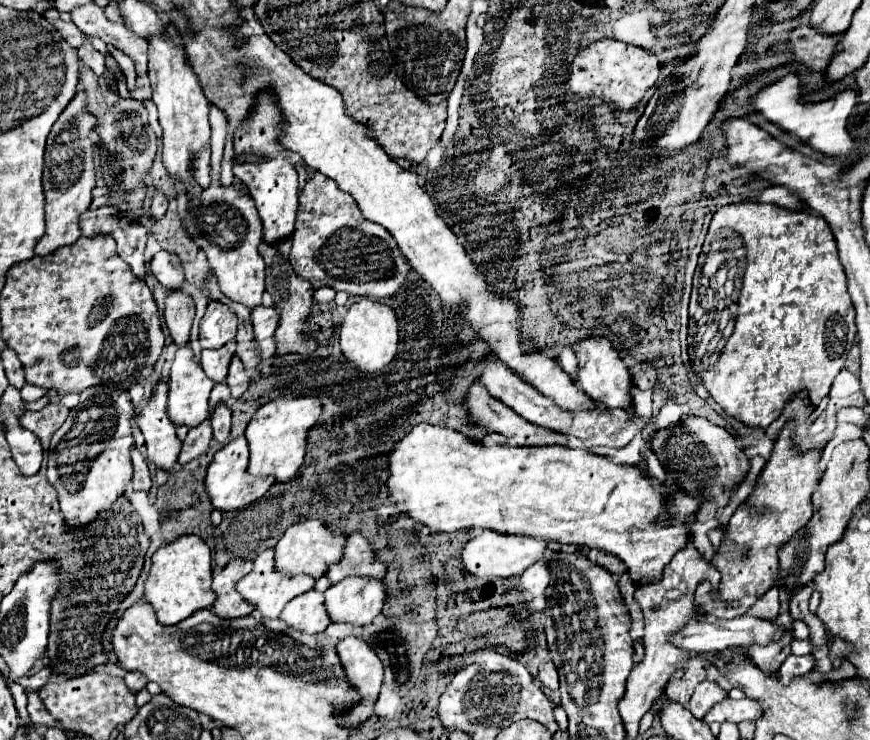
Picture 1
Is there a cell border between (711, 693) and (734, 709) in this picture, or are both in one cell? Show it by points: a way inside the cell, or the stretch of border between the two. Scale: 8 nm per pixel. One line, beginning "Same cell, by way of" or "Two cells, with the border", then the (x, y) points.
Two cells, with the border (702, 720), (702, 718), (704, 718), (704, 716), (716, 704), (719, 704), (720, 702), (722, 702), (722, 700), (724, 700), (724, 698), (728, 697)

